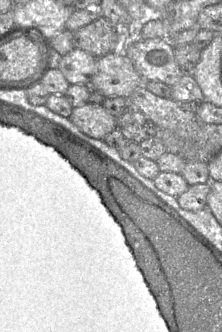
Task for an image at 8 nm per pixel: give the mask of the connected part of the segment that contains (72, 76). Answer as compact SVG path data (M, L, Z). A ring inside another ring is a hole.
M74 48L61 57L58 69L70 84L90 86L96 69L97 57L80 48Z

